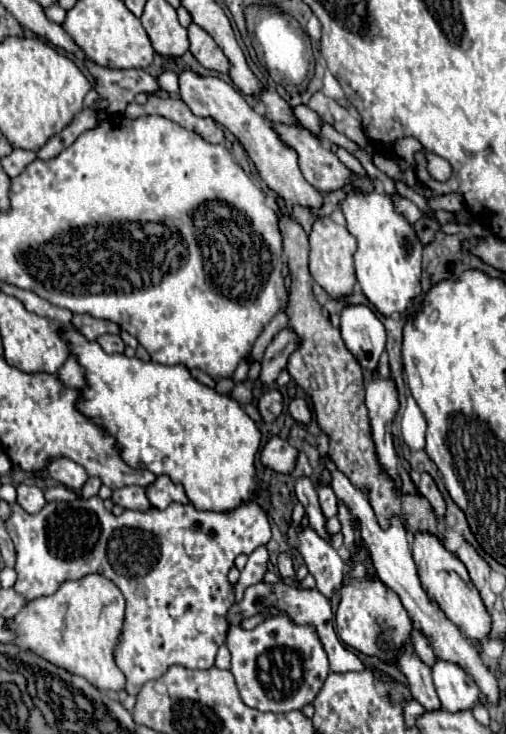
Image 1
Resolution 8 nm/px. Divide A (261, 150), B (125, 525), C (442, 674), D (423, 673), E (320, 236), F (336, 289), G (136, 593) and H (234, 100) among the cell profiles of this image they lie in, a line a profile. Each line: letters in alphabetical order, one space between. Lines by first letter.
A H
B G
C
D
E F

